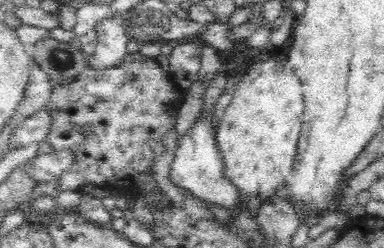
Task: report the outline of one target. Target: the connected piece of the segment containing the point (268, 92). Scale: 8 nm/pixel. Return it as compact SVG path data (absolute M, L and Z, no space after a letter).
M271 51L265 53L266 57L261 61L255 63L249 63L248 70L237 82L237 87L233 92L233 98L226 107L226 111L219 122L217 127L217 134L215 134L215 140L218 148L220 148L221 156L224 162L223 174L225 178L238 188L239 194L249 194L249 196L260 196L262 202L267 202L269 198L272 198L274 194L277 194L279 190L285 189L285 178L289 176L290 170L293 170L295 166L295 156L297 156L297 144L299 142L299 136L303 125L303 114L305 110L303 90L299 80L295 80L295 76L291 76L291 60L287 60L285 55L282 55L278 51Z

